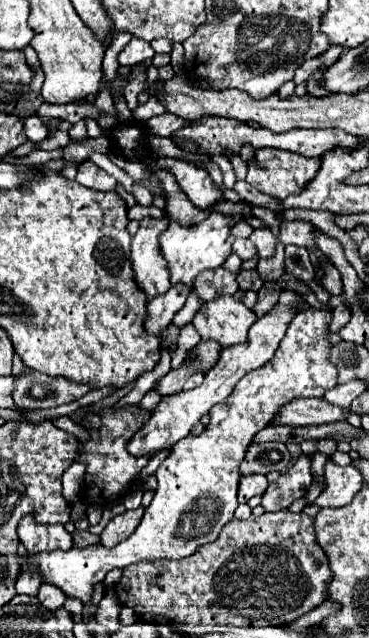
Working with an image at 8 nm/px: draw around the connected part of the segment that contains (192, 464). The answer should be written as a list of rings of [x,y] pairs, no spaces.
[[[309,308],[305,312],[299,312],[291,320],[291,328],[287,328],[287,334],[281,340],[275,356],[267,364],[263,364],[261,368],[251,370],[247,376],[243,376],[237,382],[235,390],[229,394],[229,398],[211,408],[211,412],[209,412],[211,422],[199,436],[187,436],[171,448],[169,456],[161,462],[161,466],[155,472],[159,486],[155,490],[153,502],[145,508],[145,514],[143,514],[137,530],[127,540],[119,542],[113,548],[105,548],[101,544],[95,544],[95,546],[87,546],[87,548],[71,548],[67,552],[53,550],[53,552],[29,556],[31,562],[39,566],[43,580],[59,586],[67,596],[75,596],[75,598],[81,598],[83,602],[87,602],[91,598],[93,584],[101,582],[105,578],[105,574],[113,568],[125,568],[125,566],[135,564],[139,560],[155,560],[155,558],[179,560],[179,558],[191,556],[201,544],[213,542],[219,536],[221,528],[233,518],[233,512],[237,508],[237,486],[239,486],[239,478],[241,478],[239,462],[243,462],[243,456],[247,452],[251,438],[259,430],[269,426],[275,412],[283,404],[287,404],[289,400],[293,400],[293,398],[321,398],[325,394],[325,390],[329,390],[337,384],[337,368],[327,360],[327,354],[331,348],[331,342],[327,340],[329,322],[331,322],[329,310]]]

